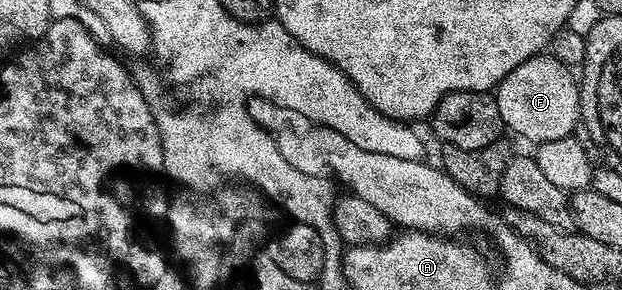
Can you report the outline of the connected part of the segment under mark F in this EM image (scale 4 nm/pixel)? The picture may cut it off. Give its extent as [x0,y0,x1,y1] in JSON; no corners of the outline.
[495,53,581,145]

